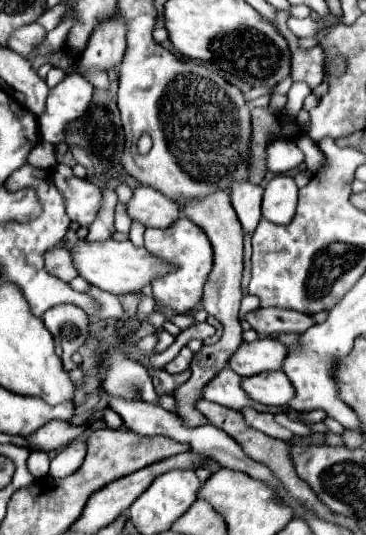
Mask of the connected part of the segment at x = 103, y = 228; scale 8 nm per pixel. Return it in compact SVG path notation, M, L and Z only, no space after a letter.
M104 189L102 193L104 193L104 203L98 213L98 219L88 227L90 233L88 233L86 241L90 241L90 243L92 241L106 241L114 233L114 205L118 203L118 197L110 189Z

